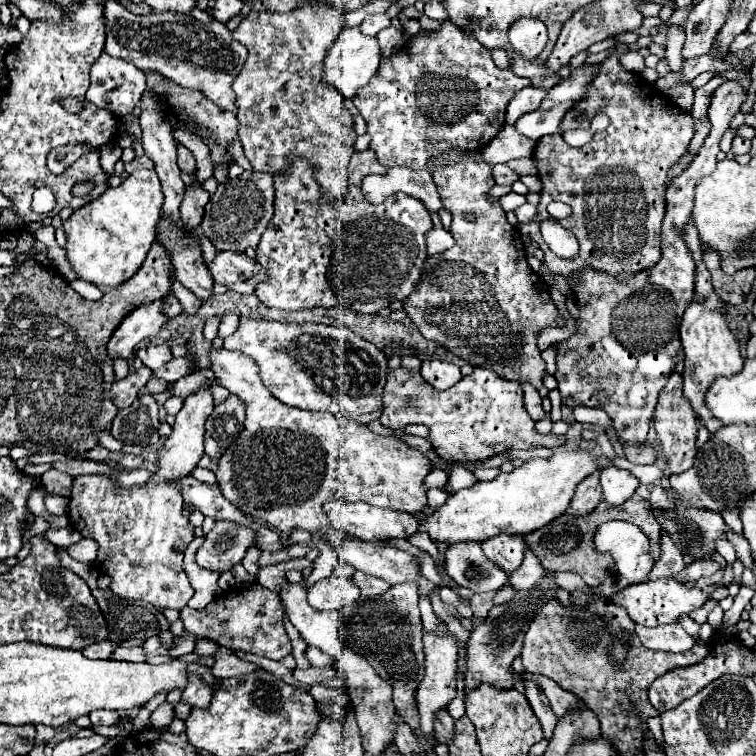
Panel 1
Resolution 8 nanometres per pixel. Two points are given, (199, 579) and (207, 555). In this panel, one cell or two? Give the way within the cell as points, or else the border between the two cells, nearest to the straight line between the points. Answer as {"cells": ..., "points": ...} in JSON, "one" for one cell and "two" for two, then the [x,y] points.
{"cells":"two","points":[[203,537],[203,542],[196,552],[196,562],[203,569],[220,573]]}

